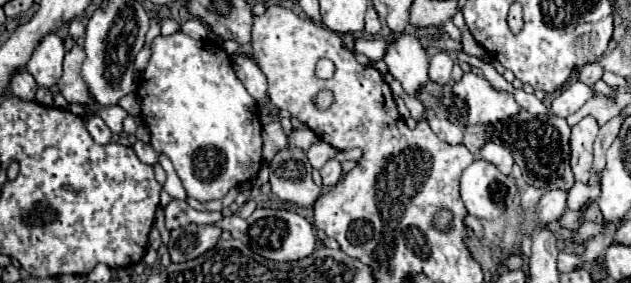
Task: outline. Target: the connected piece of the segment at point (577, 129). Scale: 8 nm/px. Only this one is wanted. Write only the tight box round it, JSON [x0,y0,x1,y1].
[571,117,599,183]

